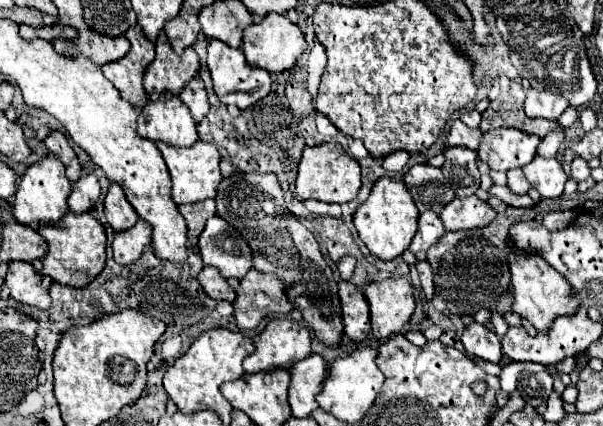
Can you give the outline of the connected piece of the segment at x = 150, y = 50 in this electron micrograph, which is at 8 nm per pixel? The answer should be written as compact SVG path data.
M140 25L130 27L124 35L132 43L128 55L118 61L104 63L102 73L106 79L114 83L114 87L128 103L144 105L146 91L142 87L142 75L144 75L144 67L154 59L154 43L146 39Z

